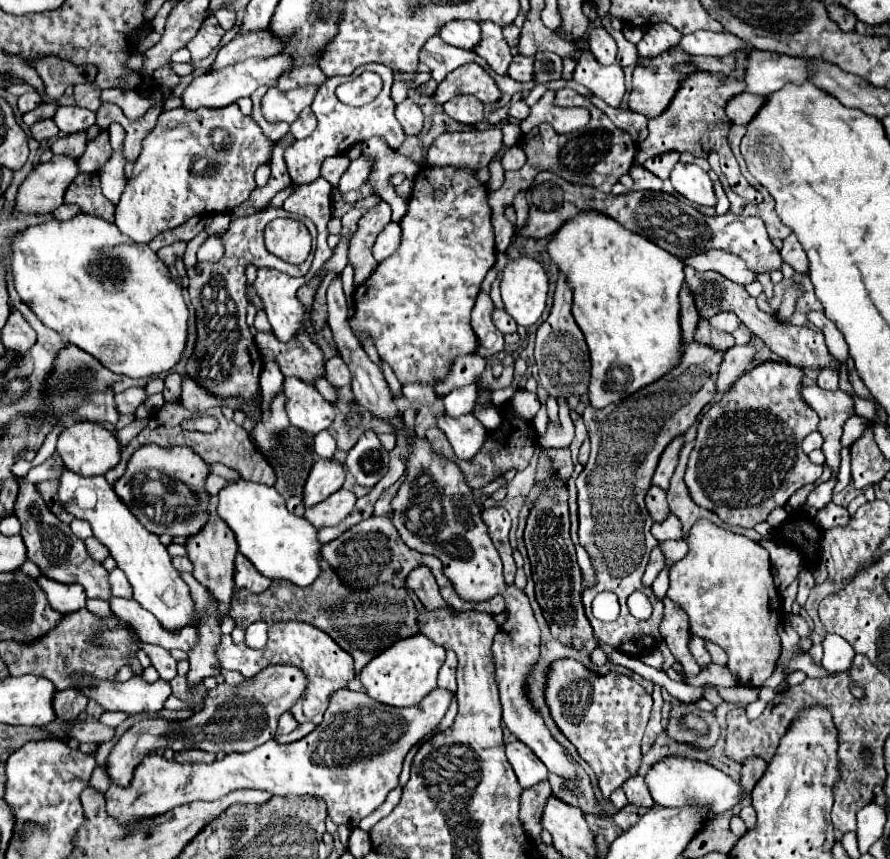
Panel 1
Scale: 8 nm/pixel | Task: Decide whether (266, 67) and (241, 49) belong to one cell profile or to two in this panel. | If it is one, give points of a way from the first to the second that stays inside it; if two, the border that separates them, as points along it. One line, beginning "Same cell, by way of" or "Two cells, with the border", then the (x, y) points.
Two cells, with the border (212, 71), (222, 70), (223, 68), (229, 67), (230, 65), (240, 64), (241, 62), (244, 62), (245, 60), (254, 57), (269, 57), (280, 53)

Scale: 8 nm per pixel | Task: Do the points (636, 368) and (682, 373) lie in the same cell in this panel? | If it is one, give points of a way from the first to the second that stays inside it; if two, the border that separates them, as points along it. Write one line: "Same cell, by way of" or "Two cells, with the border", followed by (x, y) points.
Two cells, with the border (617, 403), (669, 373), (669, 370), (680, 362), (683, 348)

